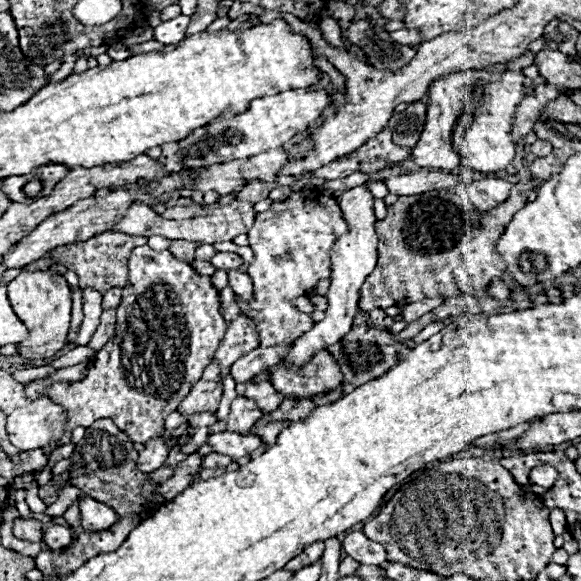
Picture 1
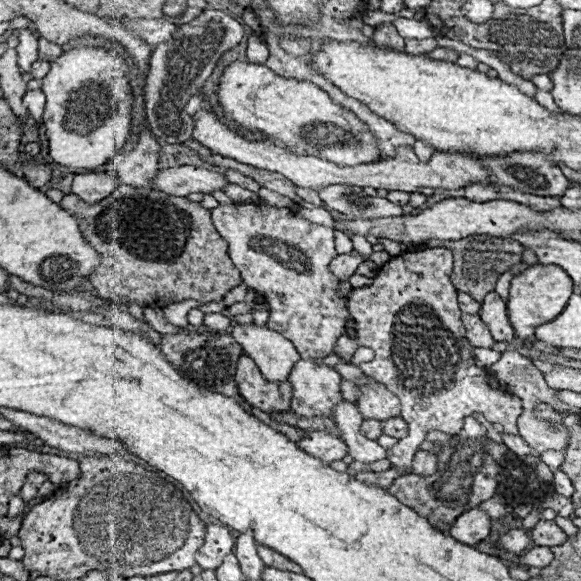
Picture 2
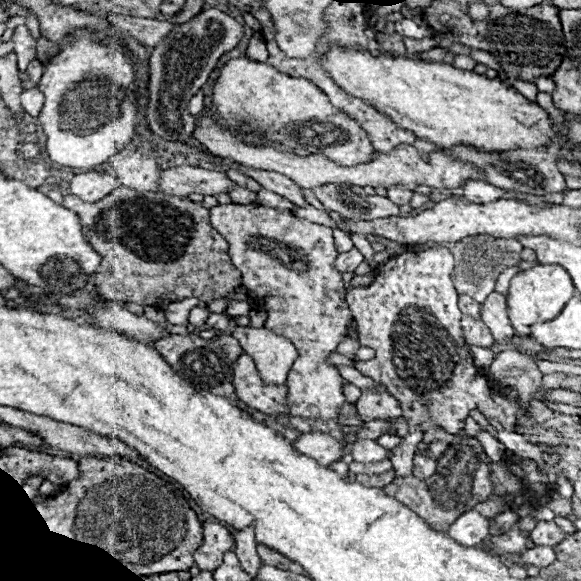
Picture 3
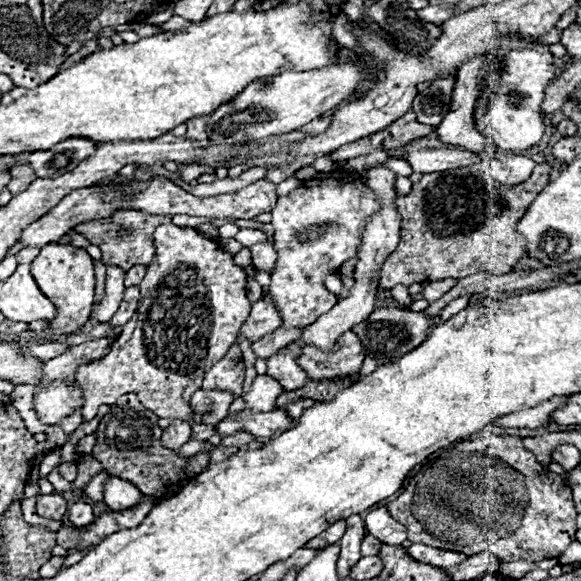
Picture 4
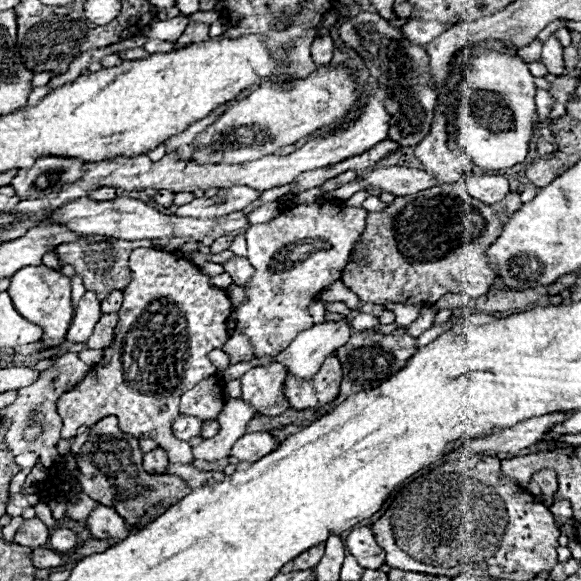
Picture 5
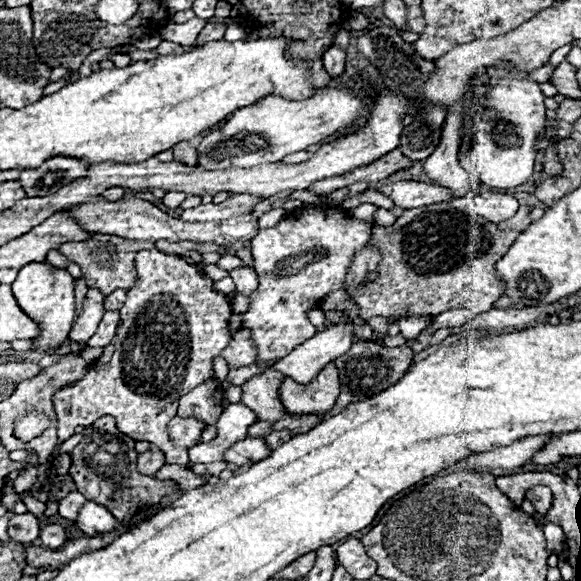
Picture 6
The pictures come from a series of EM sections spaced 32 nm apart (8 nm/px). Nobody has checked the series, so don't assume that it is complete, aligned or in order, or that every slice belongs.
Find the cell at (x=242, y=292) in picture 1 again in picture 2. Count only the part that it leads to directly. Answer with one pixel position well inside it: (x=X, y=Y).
(x=341, y=266)

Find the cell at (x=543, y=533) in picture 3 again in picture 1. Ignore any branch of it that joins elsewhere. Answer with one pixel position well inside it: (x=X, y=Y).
(x=30, y=530)

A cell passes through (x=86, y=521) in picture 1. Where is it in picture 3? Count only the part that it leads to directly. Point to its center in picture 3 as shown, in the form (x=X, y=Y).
(x=469, y=529)

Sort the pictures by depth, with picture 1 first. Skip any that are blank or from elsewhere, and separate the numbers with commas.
1, 4, 6, 5, 2, 3

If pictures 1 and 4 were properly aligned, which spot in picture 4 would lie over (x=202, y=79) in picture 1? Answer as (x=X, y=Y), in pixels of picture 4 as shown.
(x=227, y=56)

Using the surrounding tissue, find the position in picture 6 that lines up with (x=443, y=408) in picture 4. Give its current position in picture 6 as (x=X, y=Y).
(x=418, y=443)

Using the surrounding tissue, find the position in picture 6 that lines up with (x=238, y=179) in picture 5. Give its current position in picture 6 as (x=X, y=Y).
(x=247, y=185)

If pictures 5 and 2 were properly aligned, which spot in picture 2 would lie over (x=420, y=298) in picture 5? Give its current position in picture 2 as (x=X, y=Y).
(x=160, y=298)

